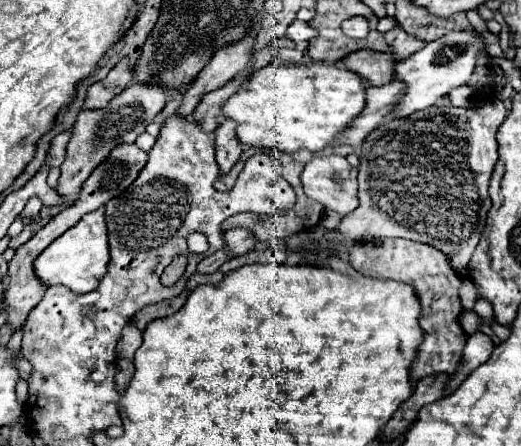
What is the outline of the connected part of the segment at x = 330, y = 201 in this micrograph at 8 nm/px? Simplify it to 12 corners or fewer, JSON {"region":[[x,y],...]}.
{"region":[[328,153],[306,163],[304,193],[348,215],[358,207],[356,175]]}

